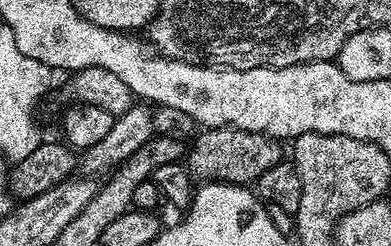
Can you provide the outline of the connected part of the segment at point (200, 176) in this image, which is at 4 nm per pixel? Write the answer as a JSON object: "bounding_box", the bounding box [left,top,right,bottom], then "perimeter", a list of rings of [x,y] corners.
{"bounding_box":[186,127,283,185],"perimeter":[[[215,127],[203,130],[187,150],[186,164],[190,178],[197,184],[233,183],[250,185],[283,160],[281,144],[256,131]]]}

